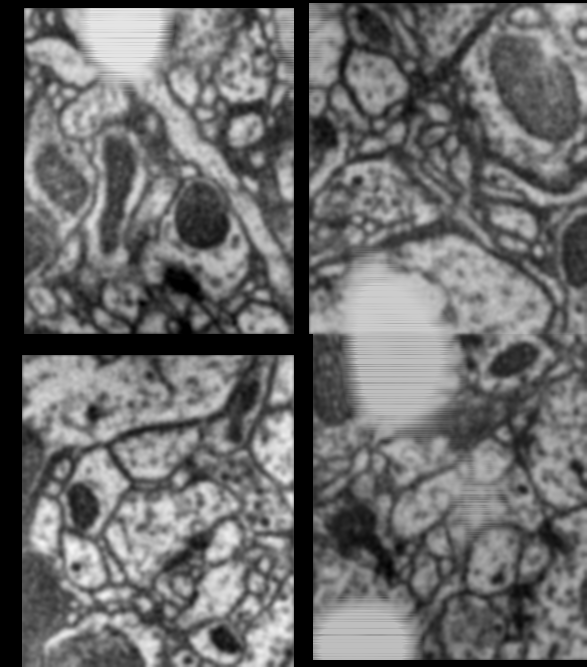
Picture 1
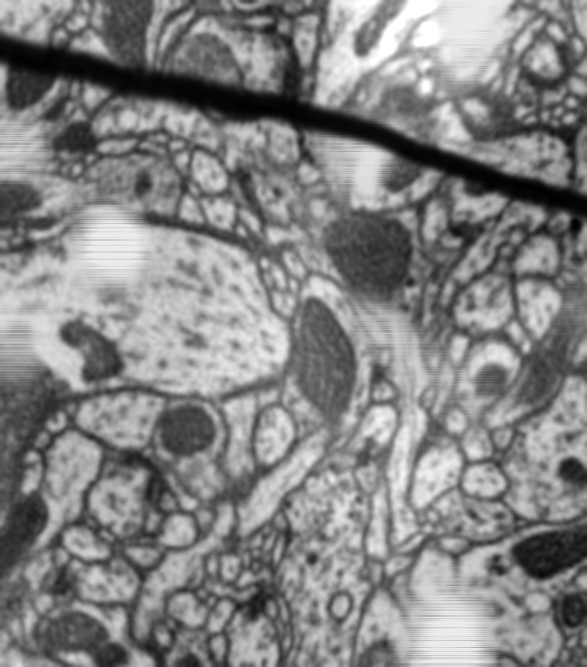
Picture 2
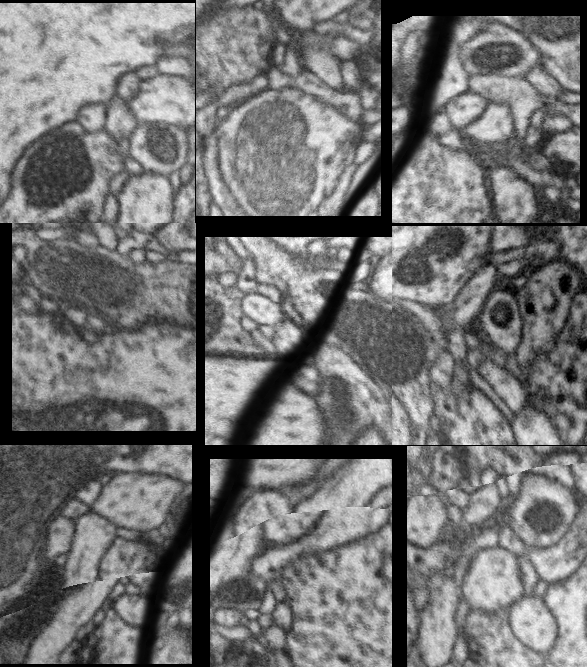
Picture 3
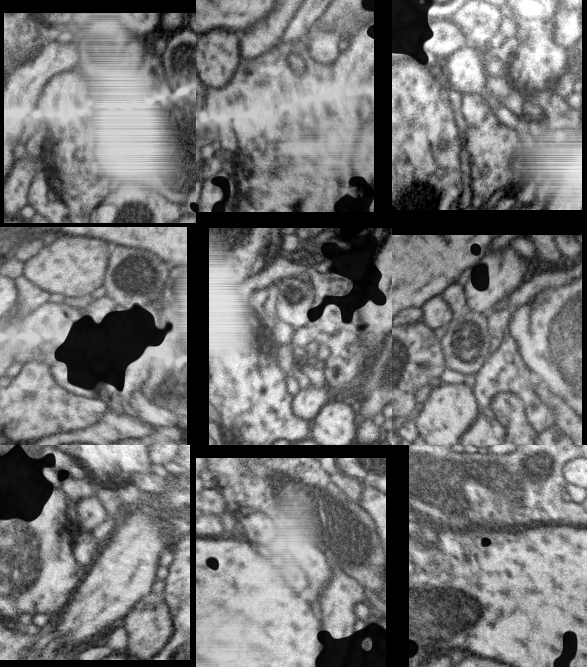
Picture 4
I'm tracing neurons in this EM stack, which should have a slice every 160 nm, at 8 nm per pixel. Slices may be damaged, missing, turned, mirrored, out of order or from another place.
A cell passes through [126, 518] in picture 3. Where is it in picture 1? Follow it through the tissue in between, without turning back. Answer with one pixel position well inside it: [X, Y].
[148, 455]

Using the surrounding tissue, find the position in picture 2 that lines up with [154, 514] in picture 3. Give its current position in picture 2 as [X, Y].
[134, 438]

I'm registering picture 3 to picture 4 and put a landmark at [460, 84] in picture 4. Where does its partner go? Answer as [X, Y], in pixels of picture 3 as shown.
[491, 150]

